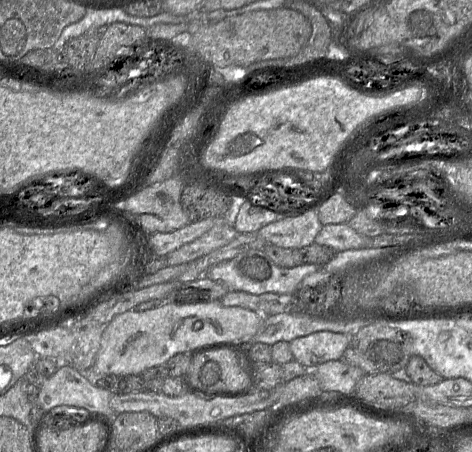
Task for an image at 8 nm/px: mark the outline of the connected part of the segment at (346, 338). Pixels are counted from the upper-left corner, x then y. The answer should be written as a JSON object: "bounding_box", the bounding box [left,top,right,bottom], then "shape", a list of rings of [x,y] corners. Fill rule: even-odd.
{"bounding_box":[290,331,353,368],"shape":[[[318,331],[301,336],[290,342],[290,350],[296,361],[307,368],[317,368],[320,364],[340,360],[345,350],[352,345],[353,335],[330,331]]]}

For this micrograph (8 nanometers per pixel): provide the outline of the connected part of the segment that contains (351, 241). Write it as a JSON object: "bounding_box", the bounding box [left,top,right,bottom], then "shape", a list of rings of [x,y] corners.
{"bounding_box":[314,223,369,253],"shape":[[[348,223],[324,225],[314,242],[328,246],[336,253],[349,249],[369,248],[369,238],[357,233]]]}

